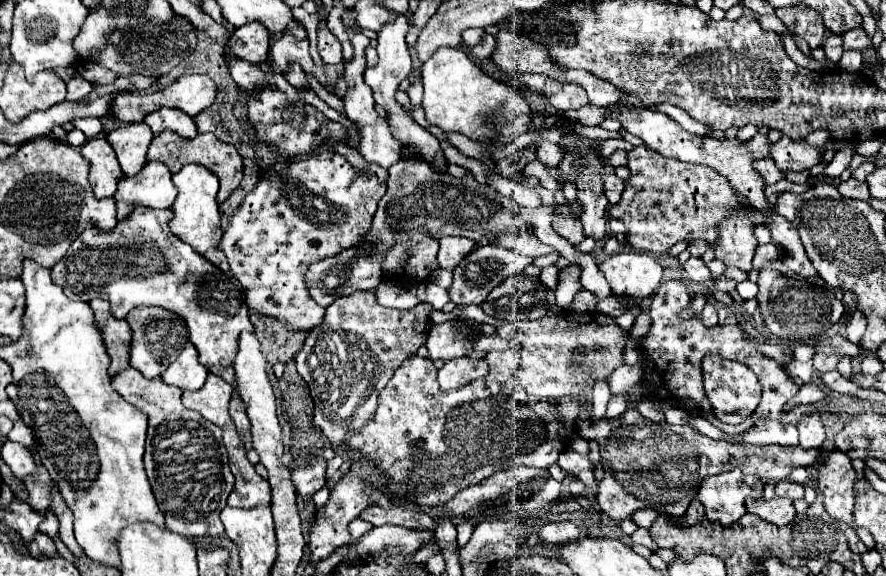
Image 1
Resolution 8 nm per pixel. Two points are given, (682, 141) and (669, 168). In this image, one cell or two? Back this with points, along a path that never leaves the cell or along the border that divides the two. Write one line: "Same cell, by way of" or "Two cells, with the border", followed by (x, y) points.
Two cells, with the border (644, 145), (666, 158), (675, 158), (687, 163), (709, 166), (722, 174), (722, 176), (725, 176), (729, 180), (729, 185), (734, 190)

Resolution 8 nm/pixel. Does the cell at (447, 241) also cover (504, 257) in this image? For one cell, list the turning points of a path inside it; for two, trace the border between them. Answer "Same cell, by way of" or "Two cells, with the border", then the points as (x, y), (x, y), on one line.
Two cells, with the border (453, 271), (461, 262), (461, 259), (464, 259), (465, 255), (472, 252), (476, 244)

